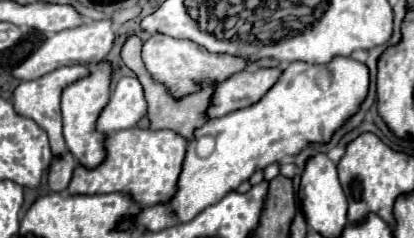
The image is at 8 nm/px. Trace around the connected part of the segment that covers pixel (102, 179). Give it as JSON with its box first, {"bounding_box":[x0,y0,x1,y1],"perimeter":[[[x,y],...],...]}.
{"bounding_box":[67,127,187,207],"perimeter":[[[131,127],[125,131],[117,131],[105,137],[105,159],[101,165],[87,169],[77,165],[73,171],[73,179],[67,187],[71,195],[95,195],[95,193],[125,193],[129,195],[135,205],[147,207],[165,203],[173,197],[177,177],[181,173],[181,163],[185,157],[187,141],[177,135],[175,131],[161,129],[139,129]]]}

